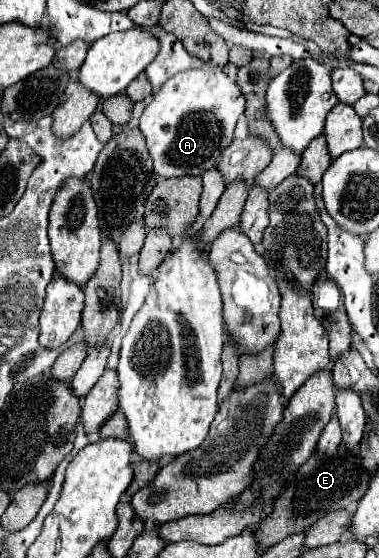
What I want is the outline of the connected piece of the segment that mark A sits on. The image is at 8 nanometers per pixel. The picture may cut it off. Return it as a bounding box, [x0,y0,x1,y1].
[139,68,243,178]

